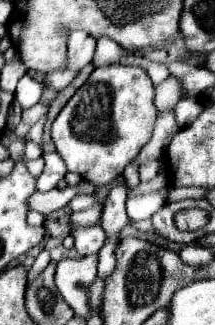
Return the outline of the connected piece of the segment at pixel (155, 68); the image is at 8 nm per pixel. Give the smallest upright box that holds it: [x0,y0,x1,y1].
[121,56,170,86]

